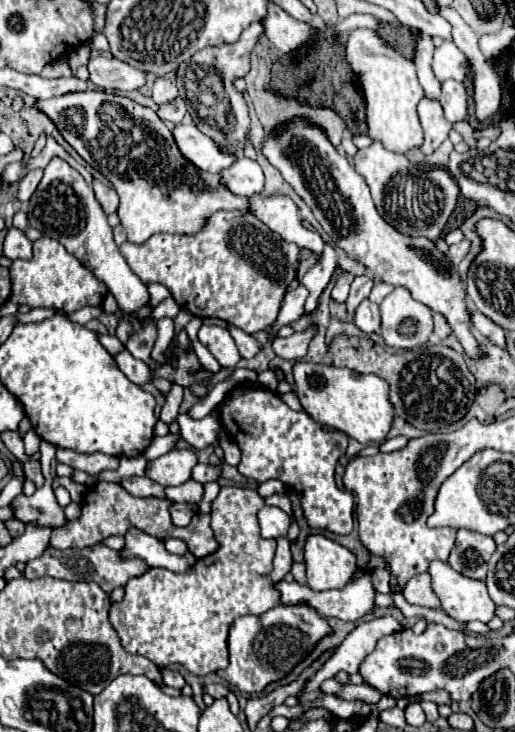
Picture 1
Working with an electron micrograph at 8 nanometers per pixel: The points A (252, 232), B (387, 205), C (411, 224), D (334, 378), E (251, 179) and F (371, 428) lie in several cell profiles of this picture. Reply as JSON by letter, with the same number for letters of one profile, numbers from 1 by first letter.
{"A":1,"B":2,"C":2,"D":3,"E":4,"F":3}

